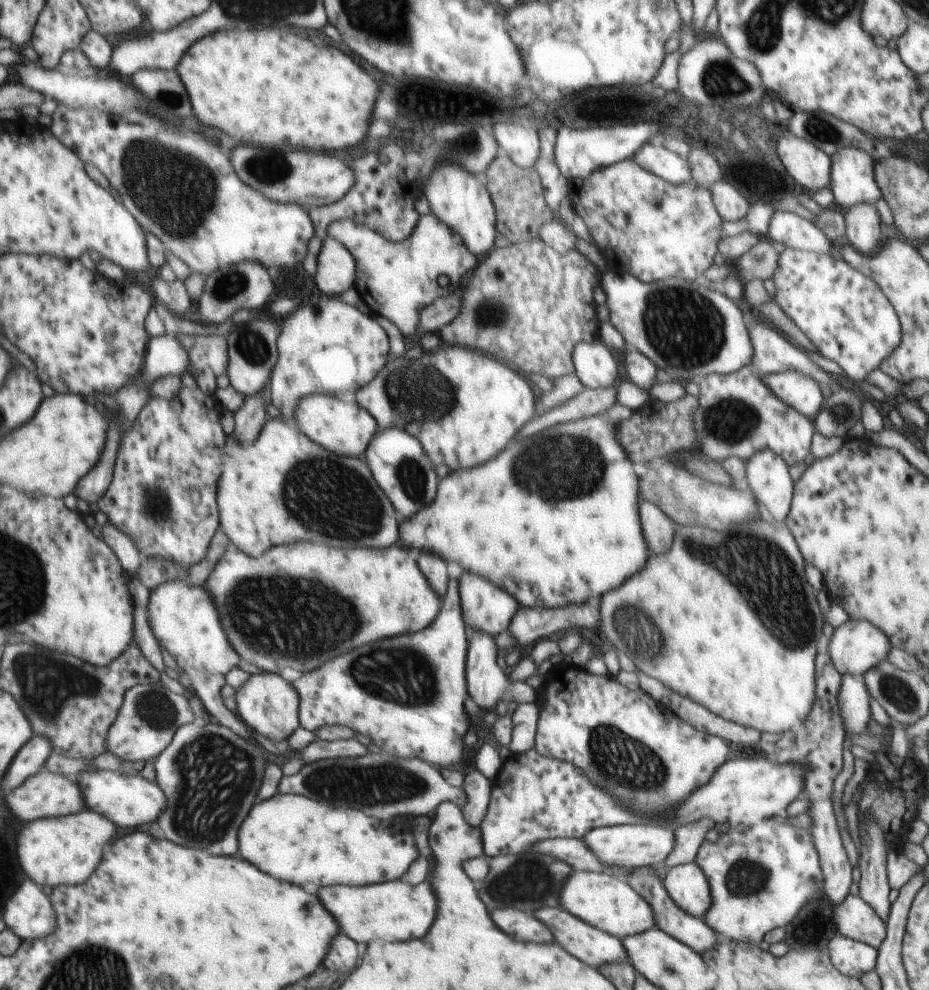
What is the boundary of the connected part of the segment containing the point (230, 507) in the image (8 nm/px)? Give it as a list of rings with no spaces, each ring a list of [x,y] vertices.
[[[271,417],[264,423],[257,439],[243,445],[226,444],[226,448],[220,491],[217,492],[218,506],[221,510],[222,530],[230,543],[240,550],[257,557],[269,548],[296,540],[310,540],[332,548],[390,548],[396,544],[398,512],[392,508],[386,494],[376,486],[364,456],[337,455],[302,434],[295,420]]]

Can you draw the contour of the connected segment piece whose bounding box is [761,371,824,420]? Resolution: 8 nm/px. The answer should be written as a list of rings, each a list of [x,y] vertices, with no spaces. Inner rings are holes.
[[[796,371],[761,375],[765,385],[786,405],[811,420],[823,405],[820,385]]]

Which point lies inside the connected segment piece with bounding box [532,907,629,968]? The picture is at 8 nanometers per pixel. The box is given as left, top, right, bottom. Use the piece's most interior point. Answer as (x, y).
(592, 946)

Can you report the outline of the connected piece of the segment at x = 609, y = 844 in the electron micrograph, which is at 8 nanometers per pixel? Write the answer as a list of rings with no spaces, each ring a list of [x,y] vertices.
[[[638,823],[633,825],[616,825],[613,827],[598,827],[584,835],[581,840],[588,850],[602,863],[622,869],[631,870],[642,867],[662,866],[663,860],[670,854],[676,843],[674,827],[661,827]]]

